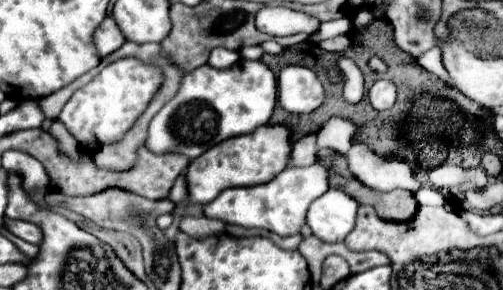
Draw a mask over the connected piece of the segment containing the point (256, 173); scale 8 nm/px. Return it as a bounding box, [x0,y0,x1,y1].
[184,125,290,205]

